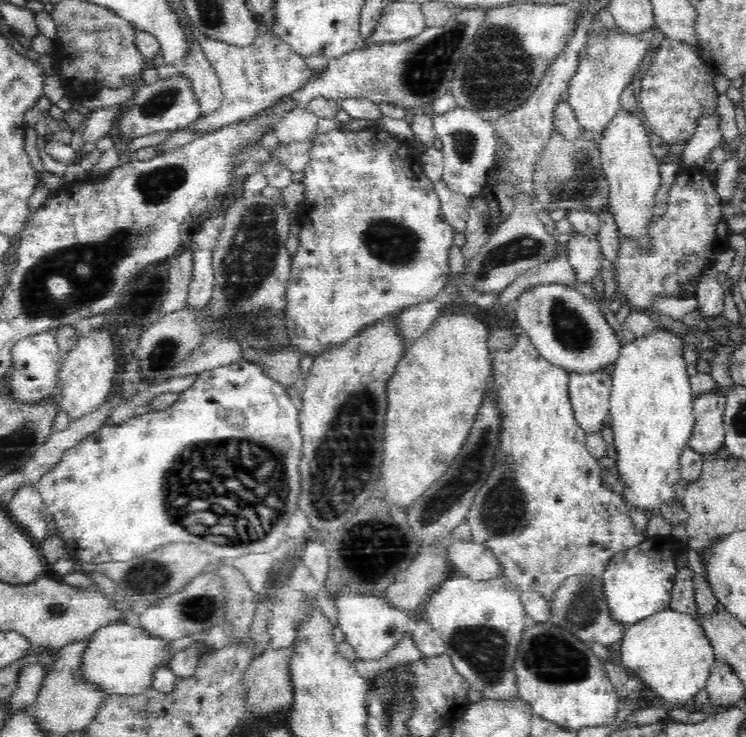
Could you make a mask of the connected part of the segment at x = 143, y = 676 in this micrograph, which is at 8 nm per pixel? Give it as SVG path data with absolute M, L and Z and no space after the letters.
M118 622L98 628L90 636L90 644L88 644L88 648L86 648L84 656L82 656L82 668L80 669L82 669L82 677L88 683L98 685L100 689L104 690L104 693L108 695L130 695L142 694L142 692L153 688L154 674L160 668L169 668L170 662L172 662L172 654L168 649L167 640L150 635L150 633L146 632L146 629L136 623Z

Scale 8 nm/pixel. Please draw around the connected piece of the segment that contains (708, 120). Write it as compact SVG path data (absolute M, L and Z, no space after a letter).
M717 111L706 113L697 120L694 134L680 148L683 167L704 167L707 156L723 145L722 118Z

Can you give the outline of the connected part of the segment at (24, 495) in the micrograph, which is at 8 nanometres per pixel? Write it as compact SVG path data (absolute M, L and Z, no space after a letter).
M24 485L7 497L8 512L16 524L20 524L36 540L44 540L48 534L47 510L39 490Z

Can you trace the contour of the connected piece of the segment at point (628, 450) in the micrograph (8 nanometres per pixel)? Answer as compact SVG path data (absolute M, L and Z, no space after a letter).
M667 329L642 338L624 343L620 356L613 367L612 390L609 402L609 414L612 418L611 429L614 431L616 447L616 464L619 480L624 482L621 496L629 510L638 508L646 514L657 512L657 509L668 501L676 499L676 484L680 480L680 456L689 447L695 424L694 398L687 372L687 363L683 355L684 342L673 336Z

